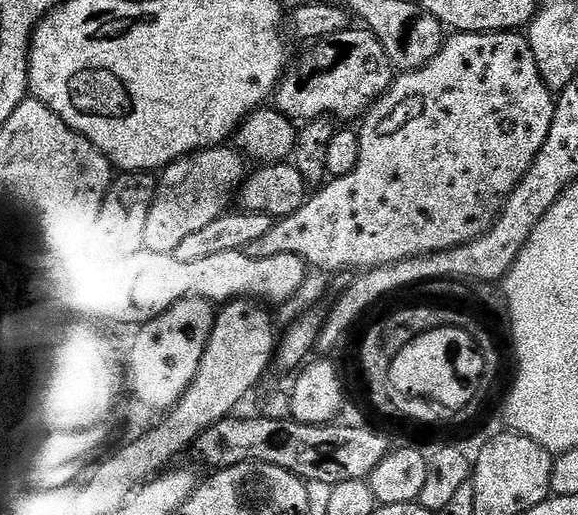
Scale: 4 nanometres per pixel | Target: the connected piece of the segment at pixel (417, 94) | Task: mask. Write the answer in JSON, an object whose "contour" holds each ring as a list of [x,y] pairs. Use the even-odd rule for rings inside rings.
{"contour":[[[487,31],[484,35],[456,33],[445,42],[440,55],[434,57],[422,69],[397,74],[391,87],[368,108],[363,116],[364,124],[358,127],[360,136],[360,152],[358,165],[349,175],[337,175],[329,178],[315,193],[309,194],[304,204],[285,219],[276,219],[270,233],[258,237],[258,241],[250,241],[246,248],[250,257],[278,257],[279,255],[297,255],[302,257],[309,268],[320,271],[352,271],[388,267],[391,263],[401,263],[407,259],[417,259],[421,255],[437,255],[440,251],[449,251],[481,239],[493,225],[504,209],[504,203],[514,193],[518,184],[526,177],[526,173],[534,165],[554,121],[556,99],[554,92],[542,81],[542,73],[538,73],[538,61],[534,61],[534,53],[530,49],[527,38],[520,31]]]}

